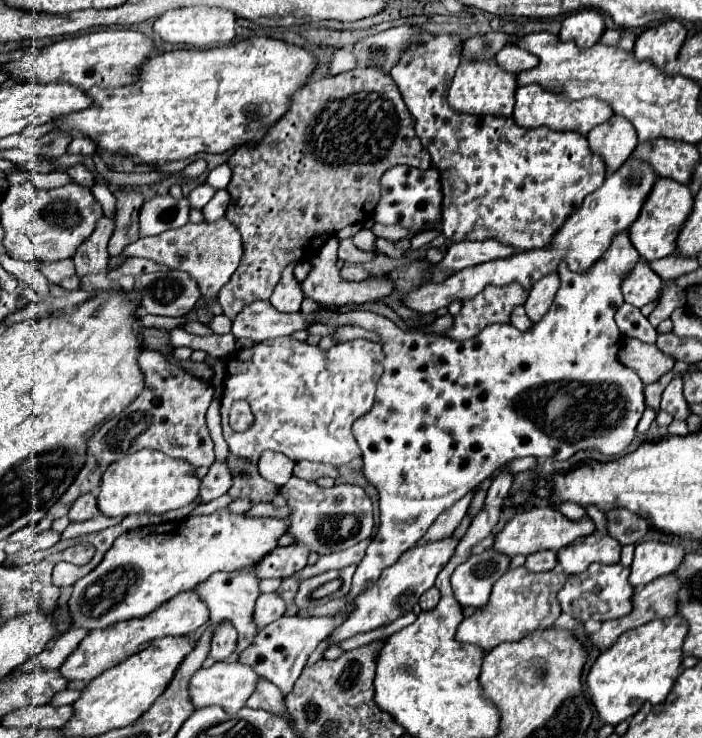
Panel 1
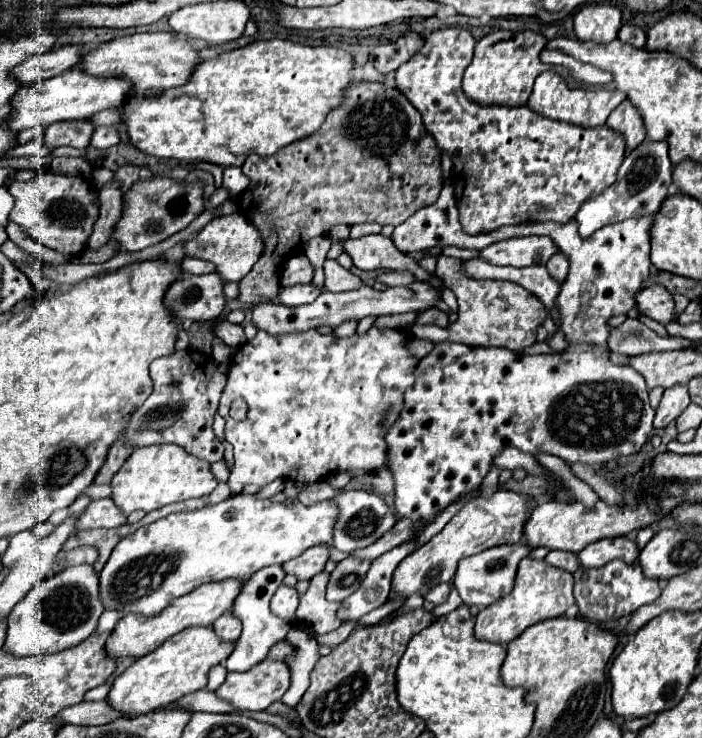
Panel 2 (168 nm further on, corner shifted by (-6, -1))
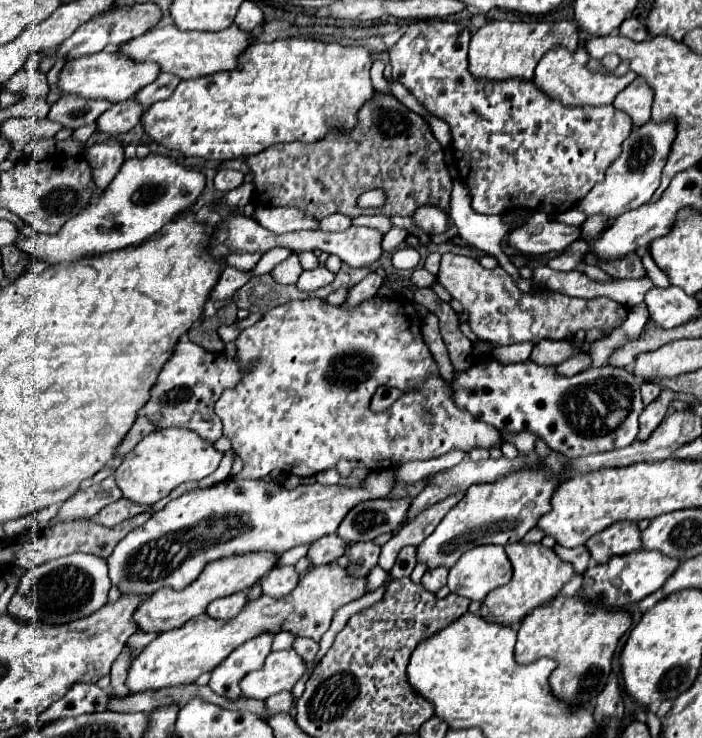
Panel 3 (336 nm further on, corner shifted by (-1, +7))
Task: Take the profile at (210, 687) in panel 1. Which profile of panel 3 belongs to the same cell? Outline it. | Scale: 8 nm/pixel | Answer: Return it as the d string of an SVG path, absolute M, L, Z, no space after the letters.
M294 650L270 652L260 670L252 670L240 680L246 698L266 700L282 690L292 690L304 674L304 660Z

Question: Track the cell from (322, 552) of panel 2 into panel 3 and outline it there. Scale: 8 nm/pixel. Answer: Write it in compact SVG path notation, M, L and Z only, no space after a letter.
M328 534L326 538L320 538L320 542L312 542L306 558L310 560L312 566L330 564L338 556L342 556L344 550L346 550L346 542L342 538L338 538L336 534Z

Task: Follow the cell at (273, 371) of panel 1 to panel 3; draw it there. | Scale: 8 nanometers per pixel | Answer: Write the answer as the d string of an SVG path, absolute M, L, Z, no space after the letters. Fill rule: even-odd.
M398 296L398 298L390 300L390 302L384 302L380 298L370 298L370 300L362 302L362 304L358 304L350 312L342 310L340 306L330 306L330 304L326 304L324 300L318 300L318 298L294 300L294 302L276 306L276 308L270 308L268 312L262 314L262 318L254 326L244 328L240 332L240 336L234 340L234 344L236 344L238 362L248 370L244 370L242 380L234 386L234 390L224 390L222 396L216 402L216 414L222 420L222 426L224 426L222 432L232 442L232 450L244 462L244 468L238 474L234 474L232 480L258 480L262 476L268 476L272 470L280 470L280 472L286 472L286 474L308 478L308 476L316 476L316 474L320 474L320 472L324 472L328 468L334 468L340 460L356 460L356 462L362 462L368 470L384 470L384 468L394 468L394 466L398 466L402 462L408 462L408 460L438 458L442 454L448 454L450 450L462 450L464 454L468 454L474 448L490 450L492 446L502 446L504 440L502 440L502 434L496 428L492 428L492 426L488 426L484 422L476 422L466 410L456 408L456 404L450 398L450 390L448 390L446 382L438 374L438 366L436 366L436 362L432 358L432 352L428 350L428 346L422 340L420 324L422 324L422 318L414 310L412 302ZM382 384L388 384L388 386L394 386L394 388L402 390L402 396L386 412L374 414L370 410L368 402L372 400L376 388L382 386Z

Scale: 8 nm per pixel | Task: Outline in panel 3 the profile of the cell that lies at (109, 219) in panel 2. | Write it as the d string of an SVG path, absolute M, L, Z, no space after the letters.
M104 140L100 144L94 144L86 148L86 162L92 168L94 184L98 188L98 194L108 188L112 178L118 174L120 166L124 164L124 148L120 140Z

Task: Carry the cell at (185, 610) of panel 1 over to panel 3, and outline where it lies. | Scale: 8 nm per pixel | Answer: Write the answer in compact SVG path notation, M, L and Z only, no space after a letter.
M244 554L244 558L224 558L224 562L212 562L212 566L206 566L192 586L186 586L184 590L158 590L156 594L144 598L134 612L134 622L138 624L140 632L160 634L178 628L190 618L204 614L212 600L248 590L274 566L276 558L272 558L272 554Z

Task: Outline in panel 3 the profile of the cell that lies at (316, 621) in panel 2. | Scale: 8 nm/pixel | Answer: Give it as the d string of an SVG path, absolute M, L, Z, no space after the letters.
M332 562L322 566L310 566L304 578L298 582L298 586L292 590L292 594L280 600L262 596L256 602L248 602L232 622L214 620L208 618L208 614L200 614L180 628L158 634L132 660L128 668L126 686L132 692L146 692L178 684L192 684L204 672L214 670L234 648L244 644L248 638L254 638L262 630L272 634L288 630L296 636L310 636L314 640L320 640L320 636L330 628L334 612L344 604L362 598L364 594L366 594L364 578L360 580L348 578L346 570L340 568L338 564Z

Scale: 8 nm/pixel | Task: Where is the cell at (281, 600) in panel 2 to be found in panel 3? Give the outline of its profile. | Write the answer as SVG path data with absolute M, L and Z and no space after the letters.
M280 566L272 568L264 578L262 578L262 590L270 598L284 598L288 596L296 584L298 584L298 572L294 566Z

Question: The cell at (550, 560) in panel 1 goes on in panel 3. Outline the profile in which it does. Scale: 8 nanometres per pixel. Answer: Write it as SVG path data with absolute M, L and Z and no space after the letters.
M560 544L554 546L554 552L556 556L560 556L564 562L570 562L574 566L574 572L576 574L582 574L586 568L588 568L588 562L590 562L590 554L584 546L580 548L564 548Z

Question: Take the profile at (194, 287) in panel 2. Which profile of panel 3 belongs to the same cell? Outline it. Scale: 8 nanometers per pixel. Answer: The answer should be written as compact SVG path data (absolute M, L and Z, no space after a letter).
M226 266L226 268L222 270L216 286L212 288L210 300L226 300L226 298L230 298L230 296L232 296L240 286L244 286L248 280L250 280L250 274Z

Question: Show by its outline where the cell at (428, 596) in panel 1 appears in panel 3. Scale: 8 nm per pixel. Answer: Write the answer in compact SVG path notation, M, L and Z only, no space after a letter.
M440 568L440 570L428 570L422 576L422 586L428 592L438 592L440 588L446 586L446 578L448 578L448 570L444 570L444 568Z

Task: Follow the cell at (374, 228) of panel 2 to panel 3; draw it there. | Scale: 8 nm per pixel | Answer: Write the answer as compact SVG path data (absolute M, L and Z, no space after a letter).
M378 214L378 216L358 216L358 218L352 220L352 224L354 226L372 226L372 228L380 230L382 234L386 234L392 228L390 226L390 218L382 216L382 214Z

